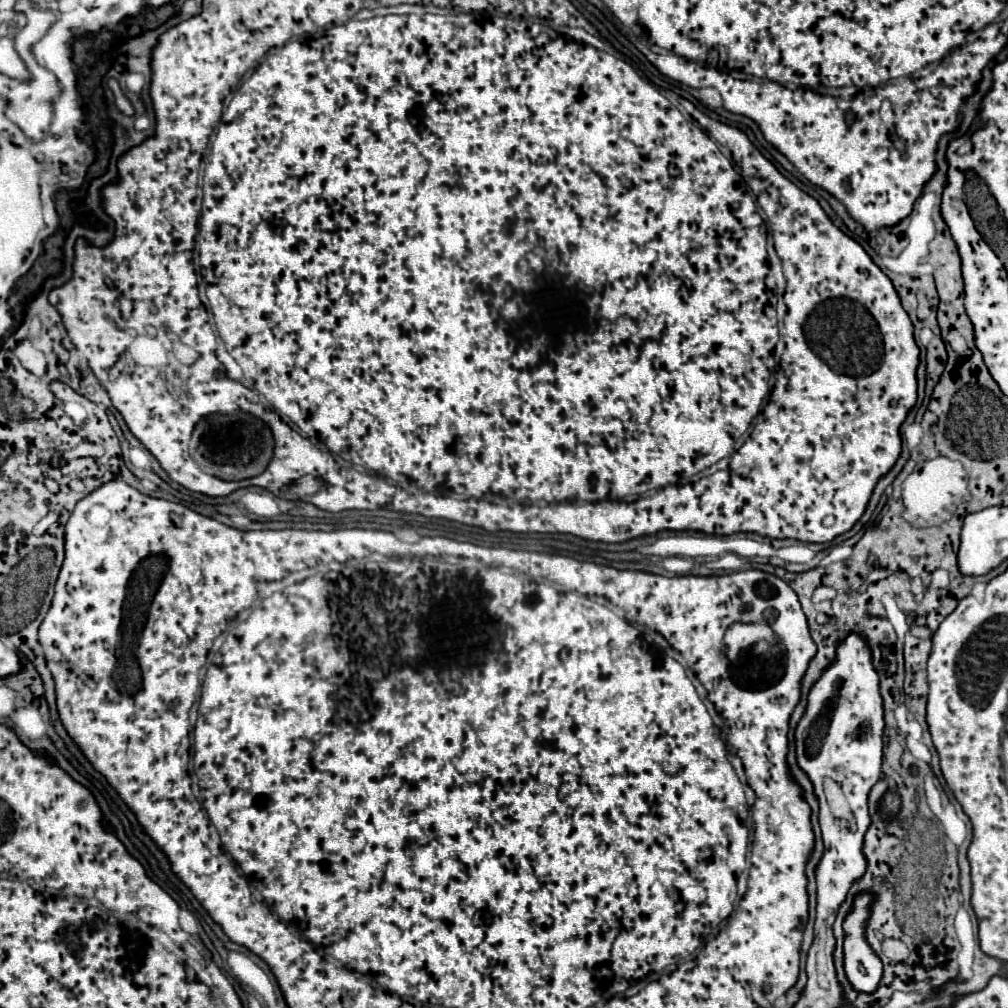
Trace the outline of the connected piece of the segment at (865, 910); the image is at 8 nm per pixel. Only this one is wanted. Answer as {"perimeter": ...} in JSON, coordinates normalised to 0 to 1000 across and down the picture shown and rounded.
{"perimeter":[[[854,887],[848,891],[848,903],[840,909],[836,921],[840,925],[840,931],[838,931],[838,964],[840,964],[840,970],[844,972],[844,976],[852,982],[852,984],[866,984],[870,982],[872,978],[872,972],[876,968],[876,956],[874,952],[868,948],[868,944],[862,940],[860,933],[858,933],[858,915],[862,911],[862,905],[864,905],[864,895],[868,891],[864,891],[864,887]]]}

